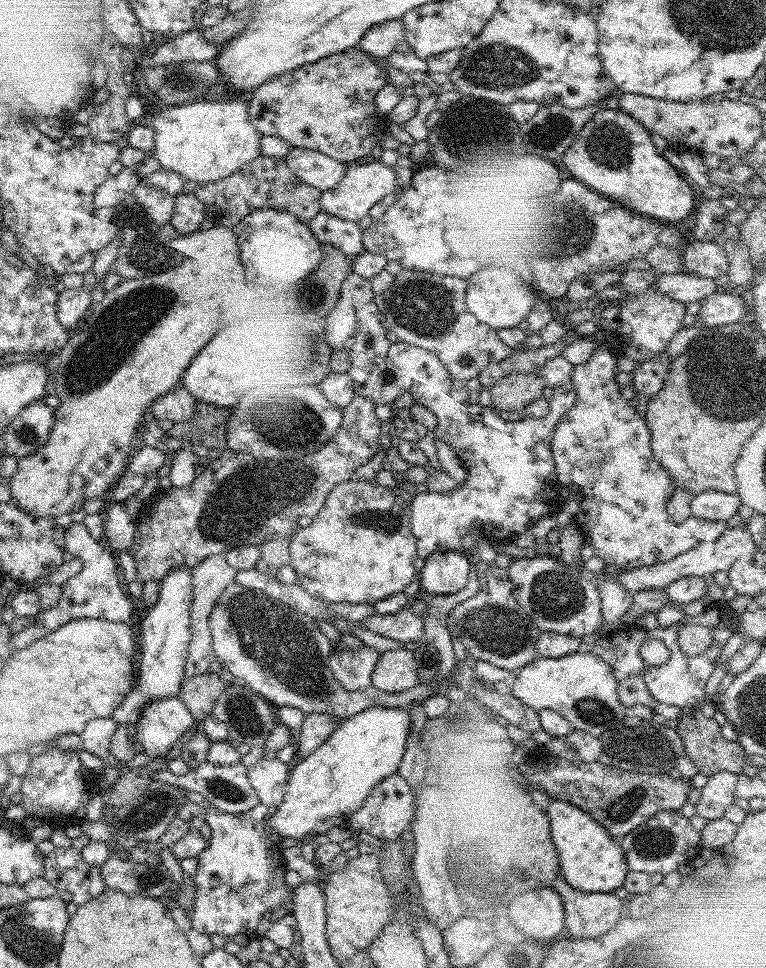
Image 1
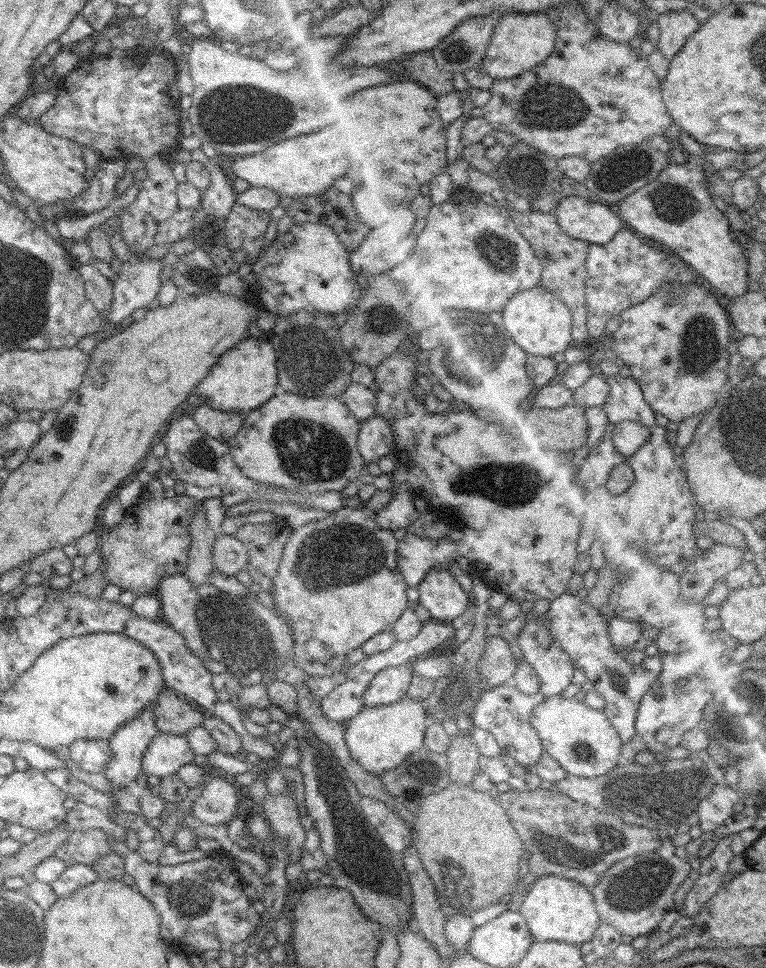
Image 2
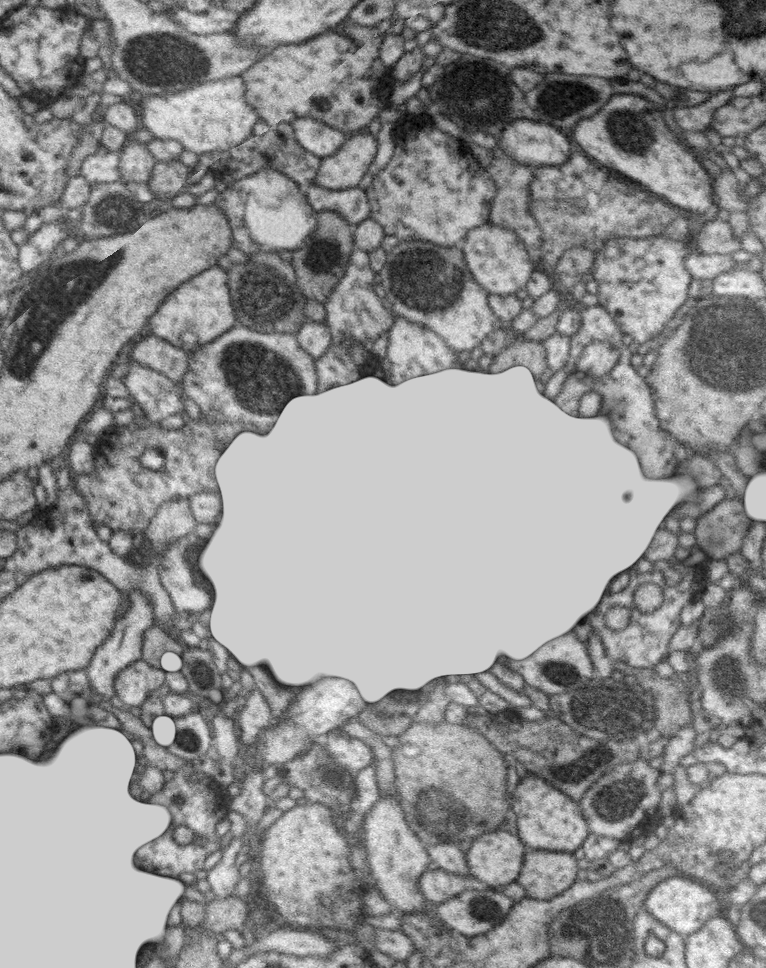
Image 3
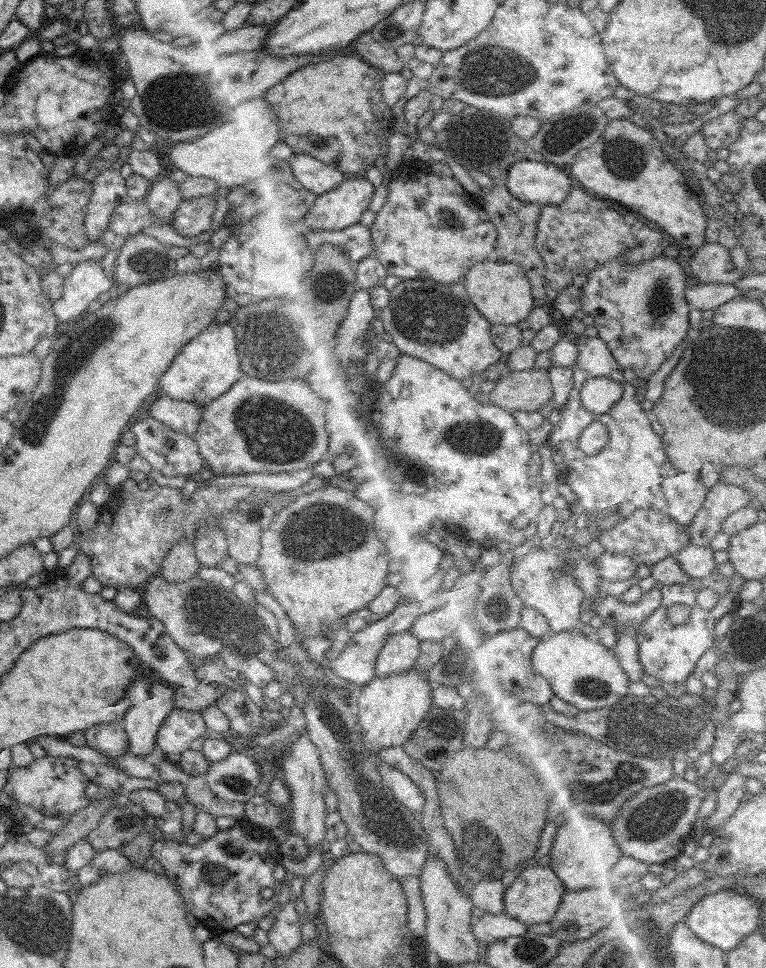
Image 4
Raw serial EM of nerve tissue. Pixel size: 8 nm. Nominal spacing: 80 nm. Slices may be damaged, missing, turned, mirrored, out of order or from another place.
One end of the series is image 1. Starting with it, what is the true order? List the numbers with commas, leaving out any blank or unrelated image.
1, 3, 4, 2

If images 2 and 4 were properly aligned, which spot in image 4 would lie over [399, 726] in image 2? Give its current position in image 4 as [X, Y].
[411, 688]

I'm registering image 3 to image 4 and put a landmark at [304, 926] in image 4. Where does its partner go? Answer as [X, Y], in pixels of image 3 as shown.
[243, 873]

